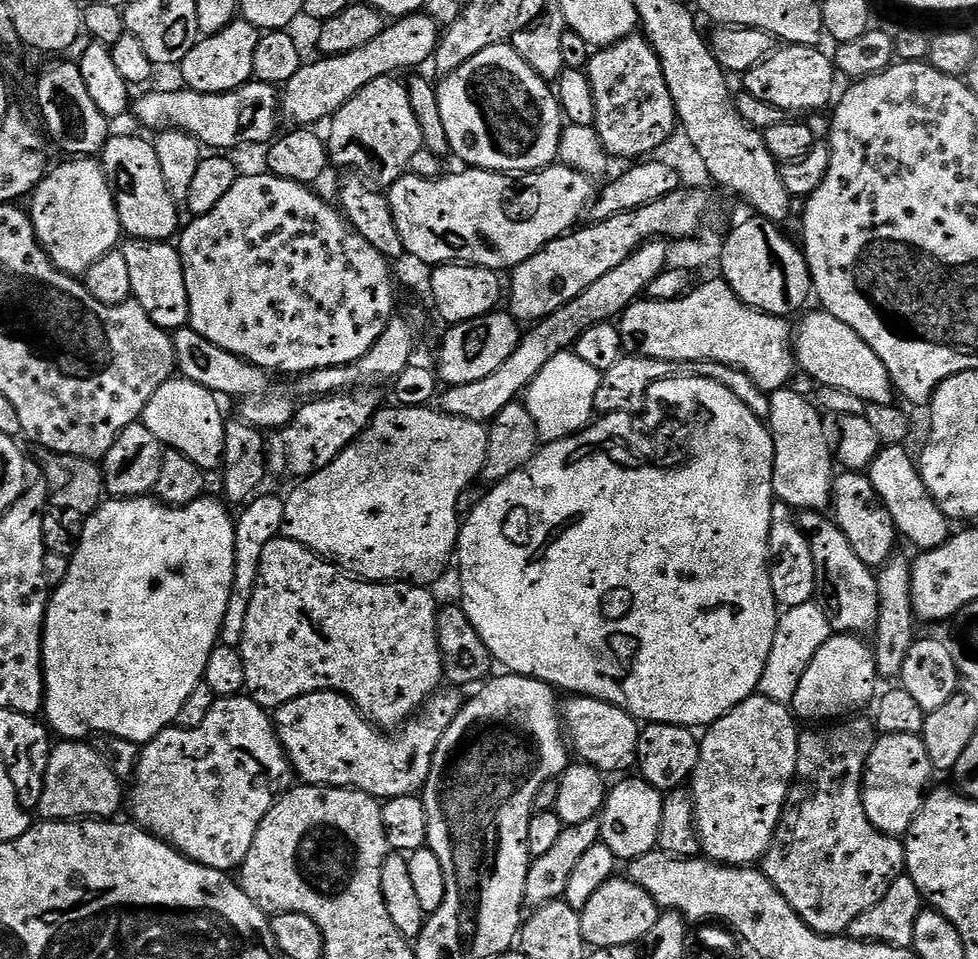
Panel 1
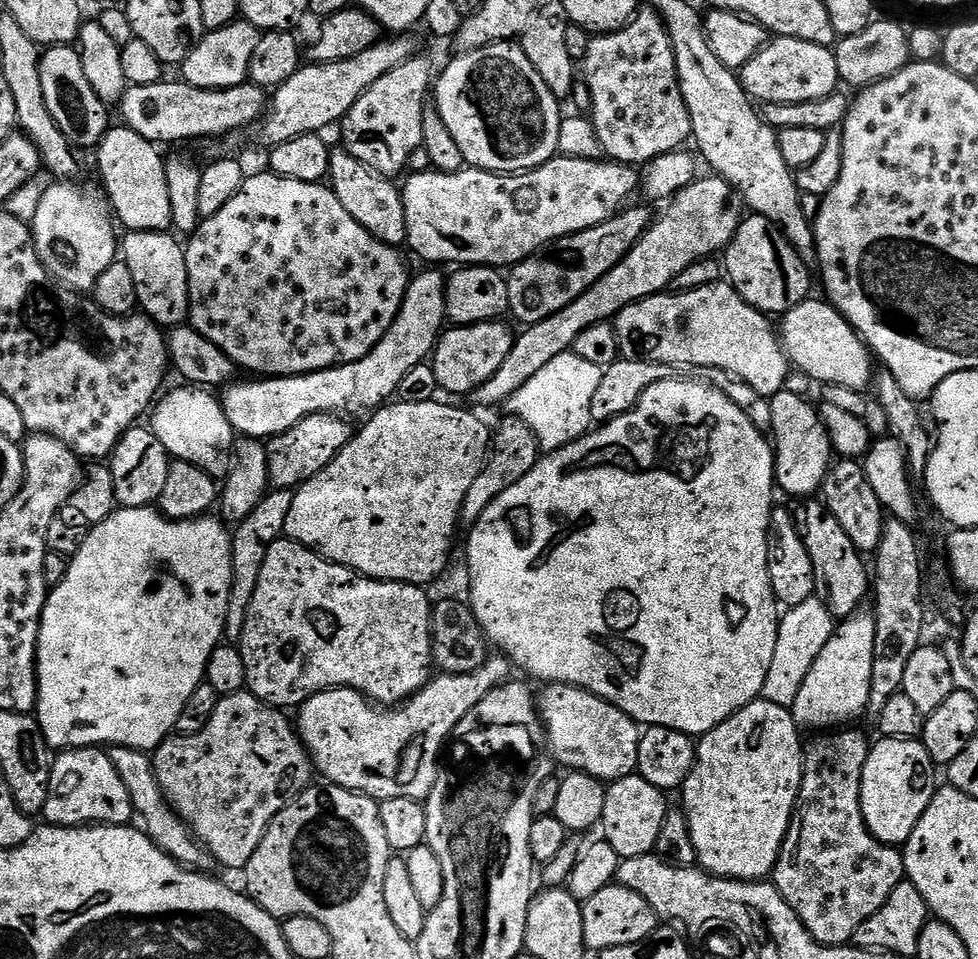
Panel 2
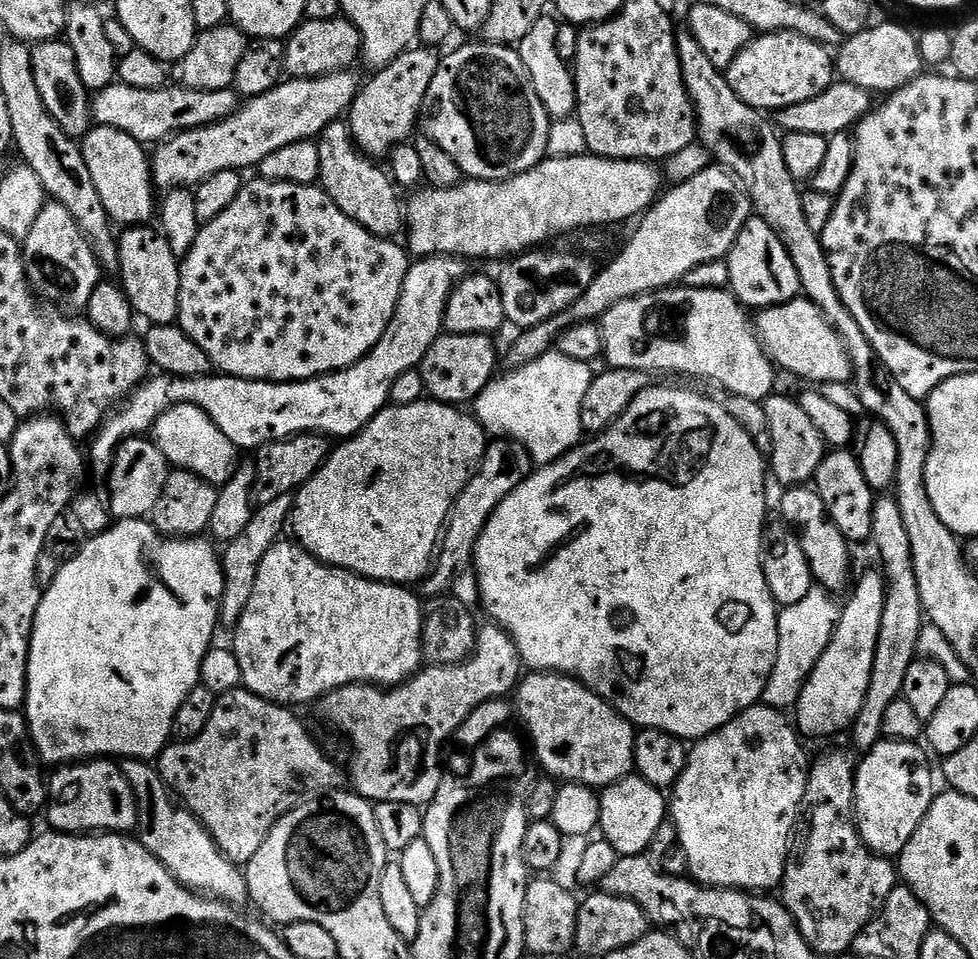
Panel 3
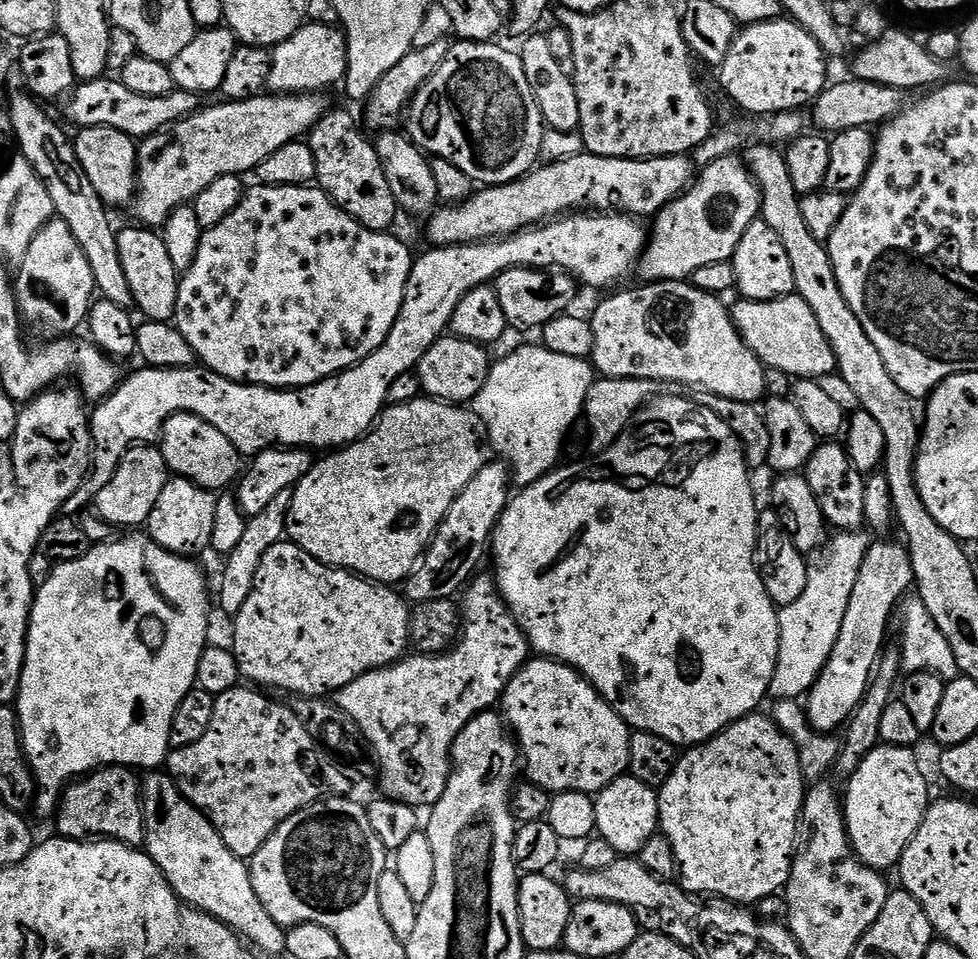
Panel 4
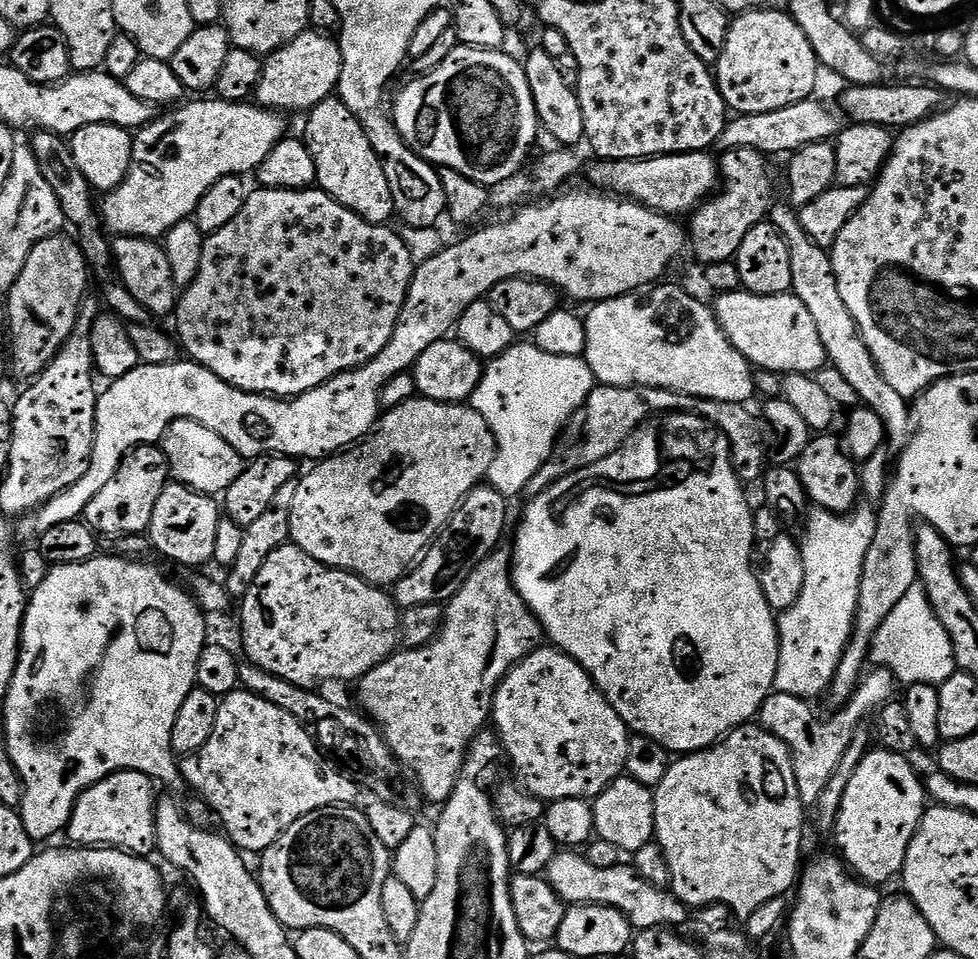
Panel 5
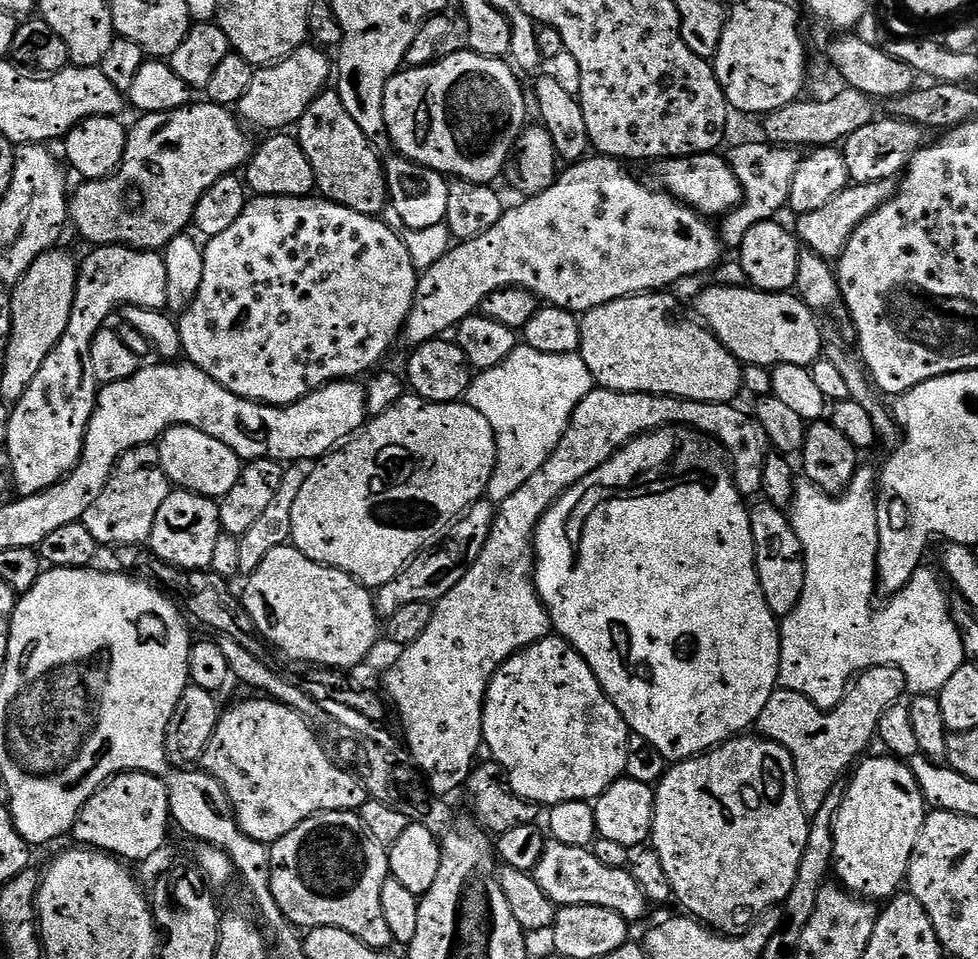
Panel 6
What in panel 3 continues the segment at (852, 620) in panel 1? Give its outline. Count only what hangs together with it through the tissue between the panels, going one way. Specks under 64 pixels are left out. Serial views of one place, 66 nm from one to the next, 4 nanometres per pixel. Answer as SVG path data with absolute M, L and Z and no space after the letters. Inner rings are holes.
M788 486L781 492L784 493L780 496L779 519L796 533L810 562L813 581L826 592L840 594L844 587L849 587L848 567L852 564L852 556L848 553L850 541L842 534L842 530L838 530L838 526L834 526L834 522L828 516L826 502L822 502L815 487Z

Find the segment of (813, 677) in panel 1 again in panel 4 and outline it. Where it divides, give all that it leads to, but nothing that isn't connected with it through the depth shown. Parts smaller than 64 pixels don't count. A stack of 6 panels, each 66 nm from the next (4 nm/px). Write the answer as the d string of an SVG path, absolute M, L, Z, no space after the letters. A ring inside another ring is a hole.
M869 543L862 566L856 571L854 594L850 594L846 618L842 618L842 630L838 634L834 650L806 697L808 721L814 731L832 734L837 731L835 728L843 729L868 693L868 686L872 683L876 666L886 648L884 635L888 632L892 611L895 610L896 603L897 608L901 603L900 595L907 588L909 591L914 584L911 567L903 567L888 568L887 546Z

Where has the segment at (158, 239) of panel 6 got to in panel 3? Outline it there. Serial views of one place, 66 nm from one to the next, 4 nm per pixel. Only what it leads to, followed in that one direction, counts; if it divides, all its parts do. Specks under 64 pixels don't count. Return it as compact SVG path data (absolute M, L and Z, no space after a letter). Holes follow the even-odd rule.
M345 70L325 76L301 76L285 79L266 94L245 99L236 111L230 113L224 120L207 124L201 128L187 128L185 132L169 136L150 156L155 187L164 188L163 190L191 189L222 170L240 172L245 170L244 168L255 169L270 154L274 154L274 150L282 150L282 146L290 146L290 142L316 140L320 132L326 130L326 126L341 119L351 109L352 103L356 100L356 94L362 87L362 80L359 80L354 73L355 71Z

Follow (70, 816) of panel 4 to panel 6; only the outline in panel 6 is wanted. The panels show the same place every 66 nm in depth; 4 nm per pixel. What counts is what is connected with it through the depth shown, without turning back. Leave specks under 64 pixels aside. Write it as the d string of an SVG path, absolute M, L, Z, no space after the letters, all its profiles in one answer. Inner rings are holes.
M121 772L119 776L113 776L97 788L90 802L86 802L86 806L82 806L72 827L71 839L76 839L77 845L109 853L125 862L148 860L151 856L158 855L168 840L168 824L170 828L172 820L170 789L164 783L161 777L152 776L149 772Z

